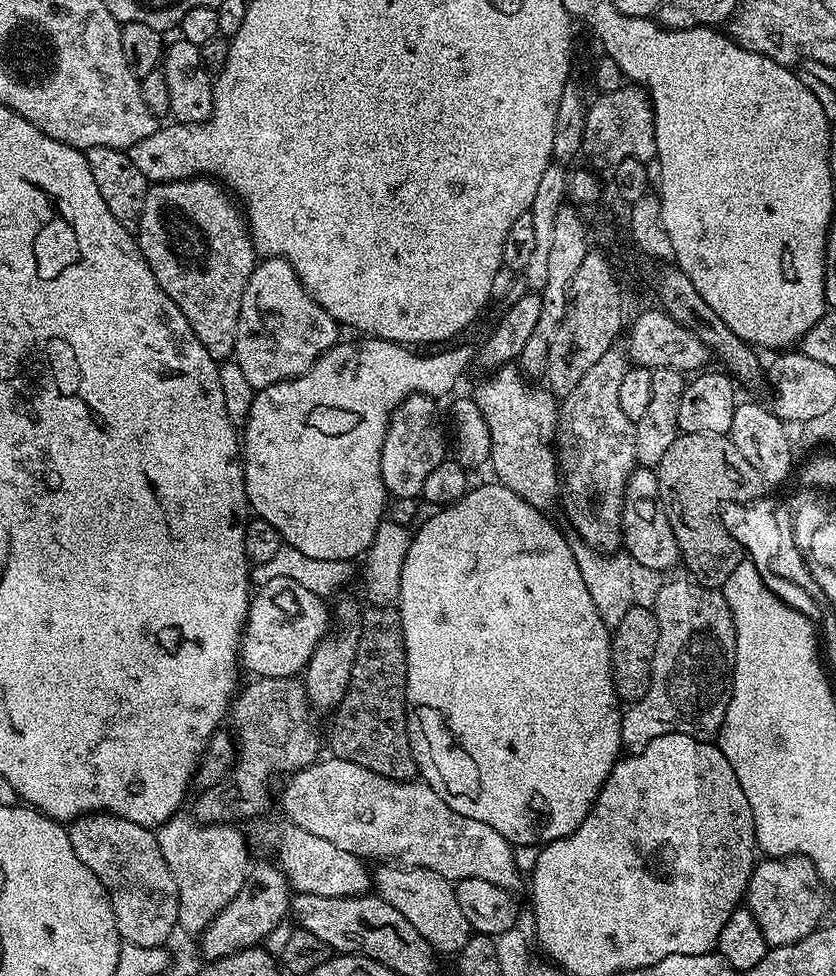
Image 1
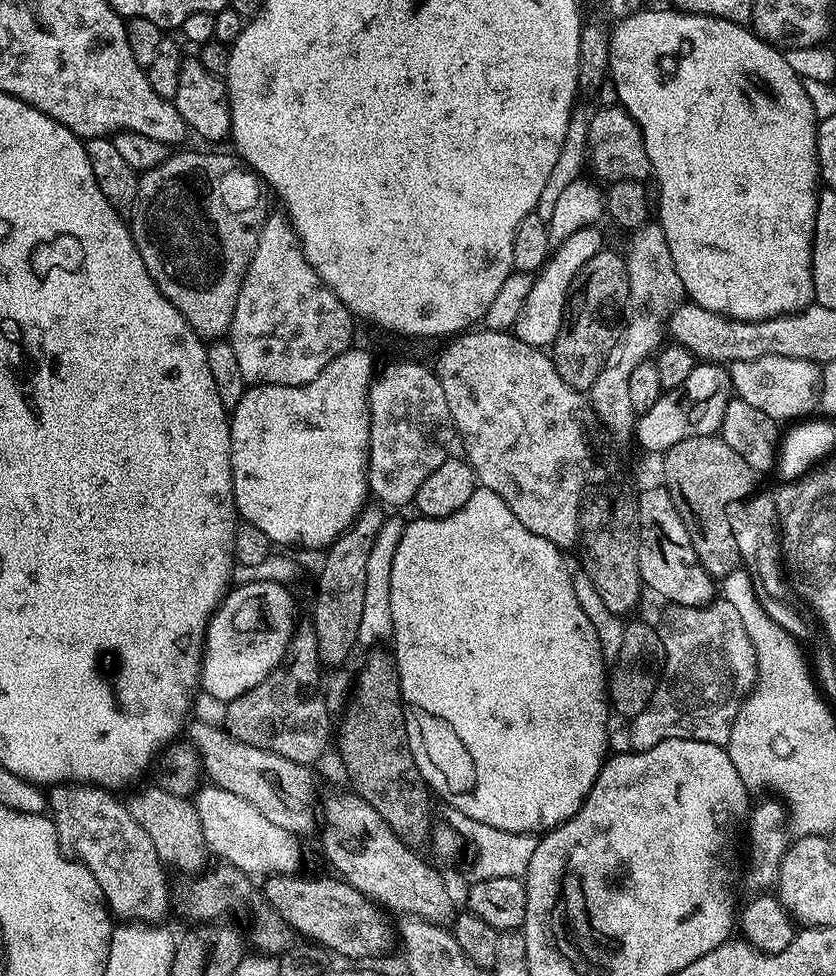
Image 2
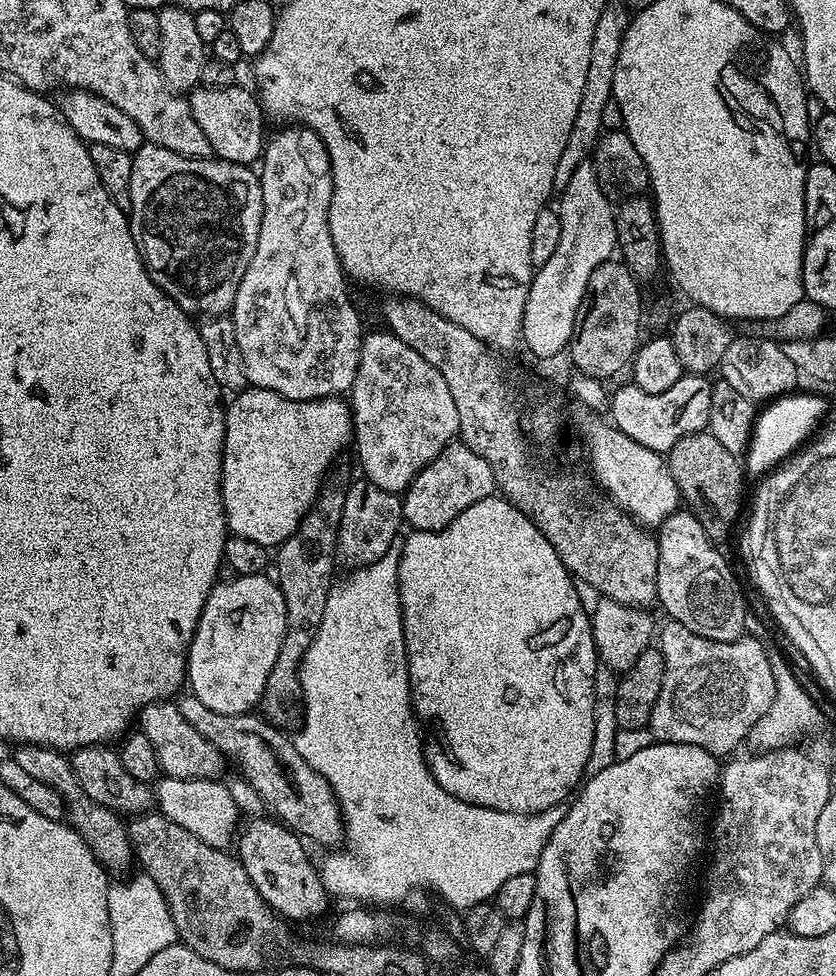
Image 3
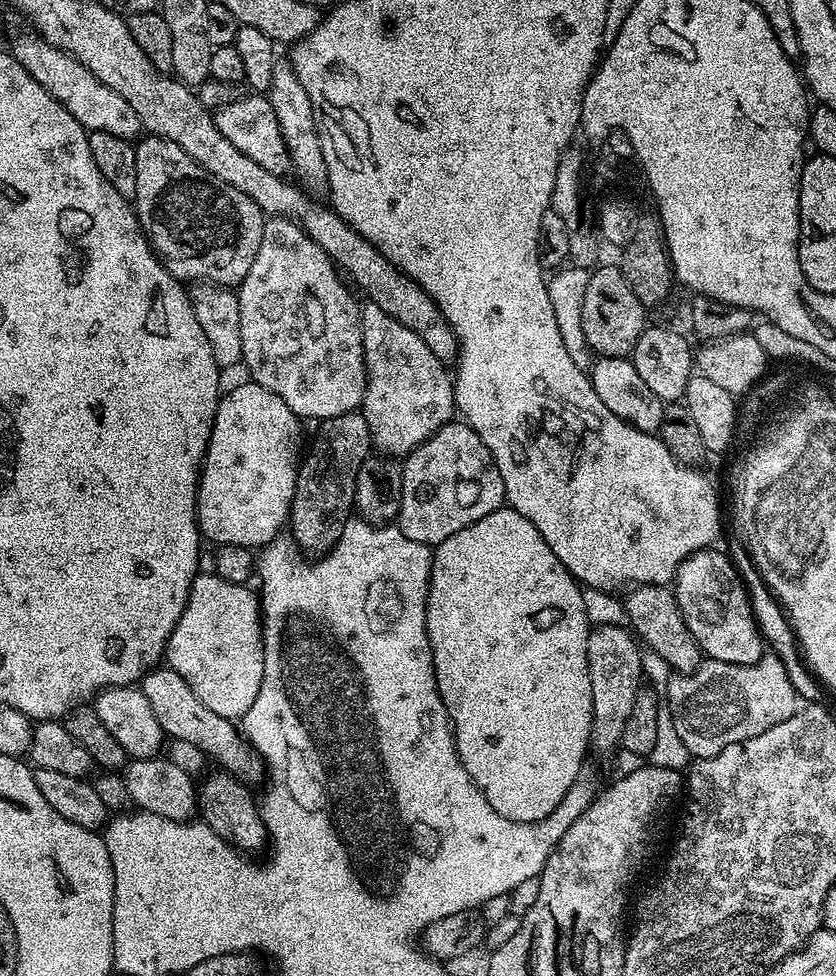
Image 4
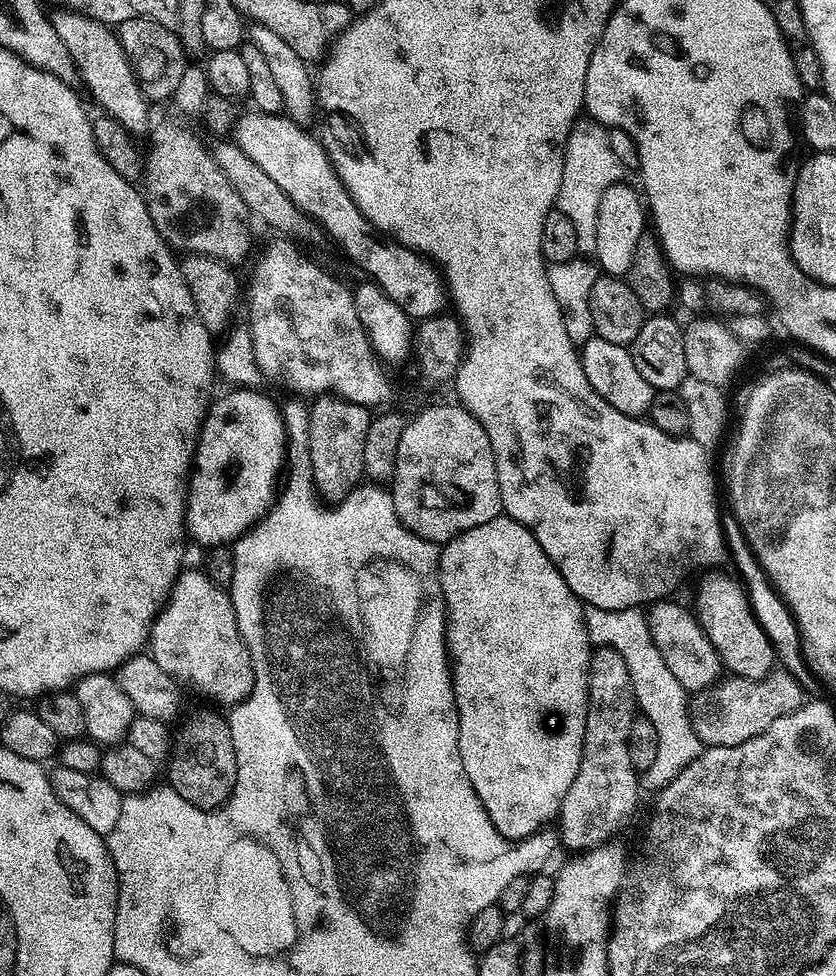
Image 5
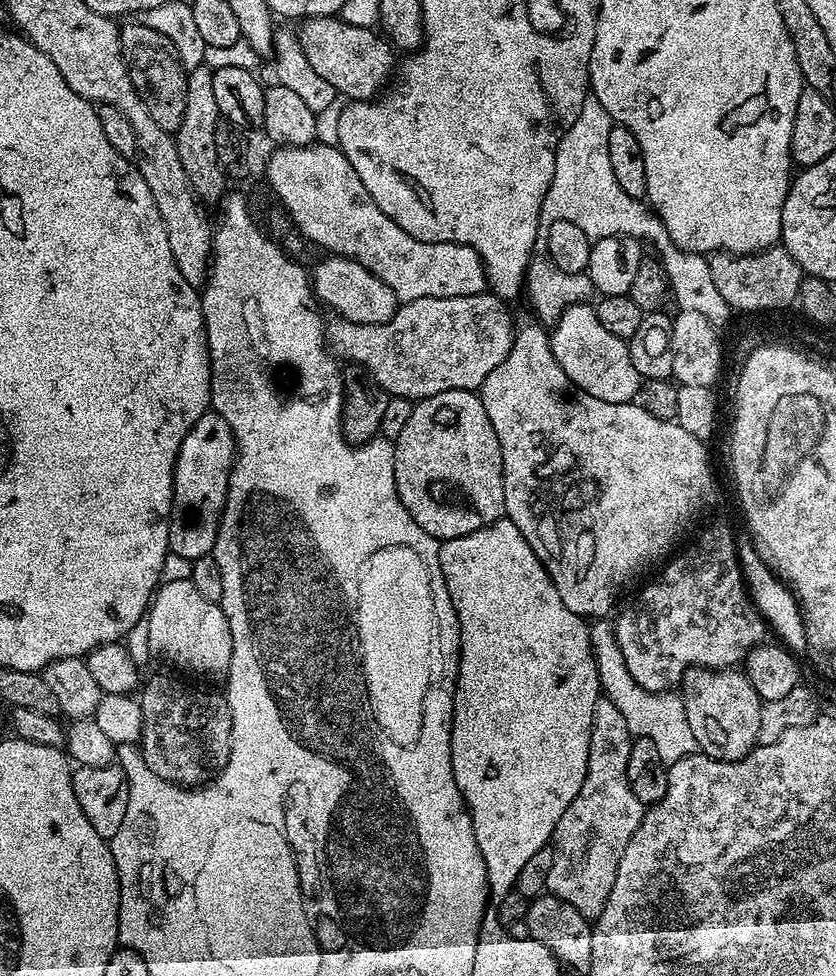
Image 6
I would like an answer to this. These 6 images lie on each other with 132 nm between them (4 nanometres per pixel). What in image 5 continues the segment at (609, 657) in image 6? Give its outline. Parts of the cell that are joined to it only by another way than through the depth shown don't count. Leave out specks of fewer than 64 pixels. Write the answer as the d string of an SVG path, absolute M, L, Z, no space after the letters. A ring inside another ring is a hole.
M585 607L584 625L593 645L610 647L622 656L626 670L630 672L637 709L650 721L654 730L658 730L658 758L654 758L650 770L642 774L643 787L647 791L649 788L649 793L655 794L665 788L687 764L694 762L694 758L698 758L706 747L692 725L689 697L678 678L670 674L658 646L654 646L647 615L640 608L598 610Z

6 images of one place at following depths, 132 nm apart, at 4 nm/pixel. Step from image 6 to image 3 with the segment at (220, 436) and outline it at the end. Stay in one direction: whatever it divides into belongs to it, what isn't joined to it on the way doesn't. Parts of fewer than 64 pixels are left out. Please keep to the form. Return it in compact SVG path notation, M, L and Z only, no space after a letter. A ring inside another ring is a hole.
M247 387L224 414L224 461L220 493L231 535L250 538L266 549L283 544L319 496L324 471L353 439L347 399L288 400L265 388Z

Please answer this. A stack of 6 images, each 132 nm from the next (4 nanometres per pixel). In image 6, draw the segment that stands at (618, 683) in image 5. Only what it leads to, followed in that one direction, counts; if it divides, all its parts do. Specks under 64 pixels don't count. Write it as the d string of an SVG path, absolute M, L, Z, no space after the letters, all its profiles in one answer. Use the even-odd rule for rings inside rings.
M601 698L594 706L590 754L582 790L578 790L574 802L566 806L566 814L558 818L554 833L555 856L547 891L562 898L562 902L570 902L578 914L589 918L602 914L618 874L618 862L646 811L646 806L634 798L634 790L630 790L626 778L633 739L634 733L626 726L622 710L618 710L612 700Z

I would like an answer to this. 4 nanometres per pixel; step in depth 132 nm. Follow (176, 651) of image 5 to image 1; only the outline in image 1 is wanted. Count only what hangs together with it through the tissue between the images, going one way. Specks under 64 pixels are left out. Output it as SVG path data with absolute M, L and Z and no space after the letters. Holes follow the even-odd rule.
M274 578L274 582L259 585L251 593L248 602L248 618L244 621L244 631L240 638L240 663L245 673L253 672L253 677L269 676L282 678L303 673L310 662L314 650L322 643L330 631L330 608L325 597L310 594L306 586L298 586L298 582L290 578Z

